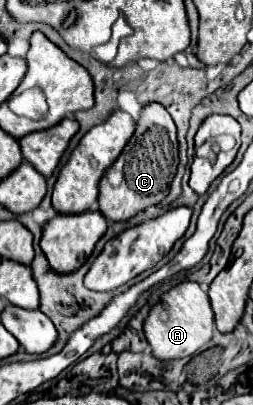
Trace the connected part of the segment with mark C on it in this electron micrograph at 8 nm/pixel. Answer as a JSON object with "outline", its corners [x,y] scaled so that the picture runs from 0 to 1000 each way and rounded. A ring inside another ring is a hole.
{"outline":[[[585,257],[561,272],[522,351],[498,356],[490,375],[443,415],[395,444],[395,523],[443,548],[490,548],[569,523],[601,504],[632,504],[672,469],[680,440],[704,415],[704,346],[696,311],[640,257]]]}

